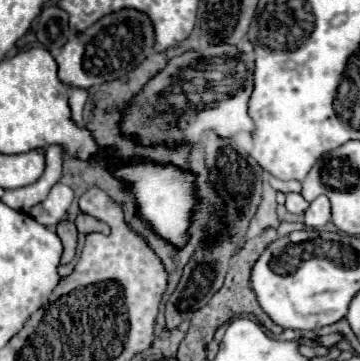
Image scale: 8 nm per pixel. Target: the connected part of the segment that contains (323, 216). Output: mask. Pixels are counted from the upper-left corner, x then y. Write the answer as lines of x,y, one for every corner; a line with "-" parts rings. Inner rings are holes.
327,196
315,198
305,210
305,226
307,228
323,228
331,220
331,202

